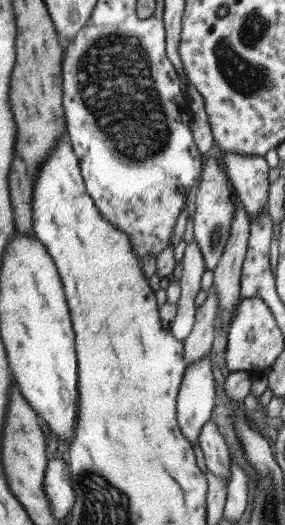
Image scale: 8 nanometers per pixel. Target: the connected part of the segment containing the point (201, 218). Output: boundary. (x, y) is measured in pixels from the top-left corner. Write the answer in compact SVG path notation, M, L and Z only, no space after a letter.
M206 154L201 178L196 190L194 190L195 210L191 220L193 225L193 241L200 250L205 270L213 271L216 263L220 261L222 250L224 250L229 236L234 208L231 202L231 184L227 180L227 175L221 170L217 161L209 154Z

